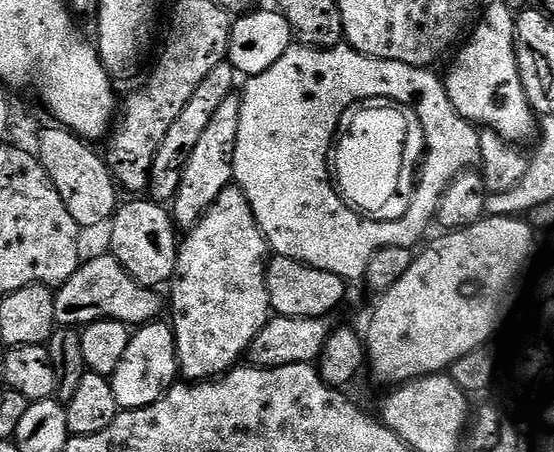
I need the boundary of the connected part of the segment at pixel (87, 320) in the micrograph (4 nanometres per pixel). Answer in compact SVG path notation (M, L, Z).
M111 255L93 257L86 260L54 292L55 319L61 327L84 327L96 321L122 321L130 327L140 327L158 320L161 314L160 292L146 289L135 279L127 275L127 271Z

